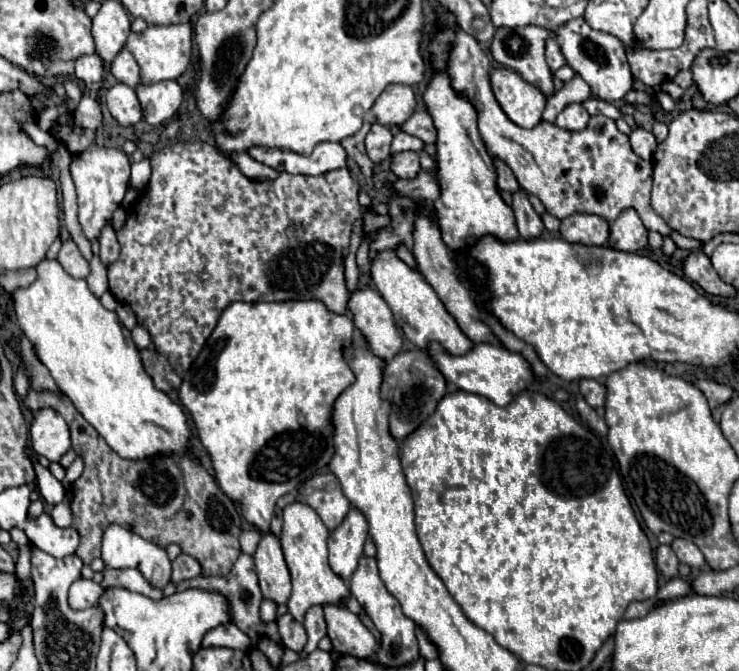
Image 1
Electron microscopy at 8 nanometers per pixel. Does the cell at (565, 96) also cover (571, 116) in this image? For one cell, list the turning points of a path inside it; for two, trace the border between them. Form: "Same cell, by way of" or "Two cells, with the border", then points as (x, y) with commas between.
Two cells, with the border (555, 123), (557, 116), (564, 110), (564, 107), (570, 106), (570, 103), (582, 103)

